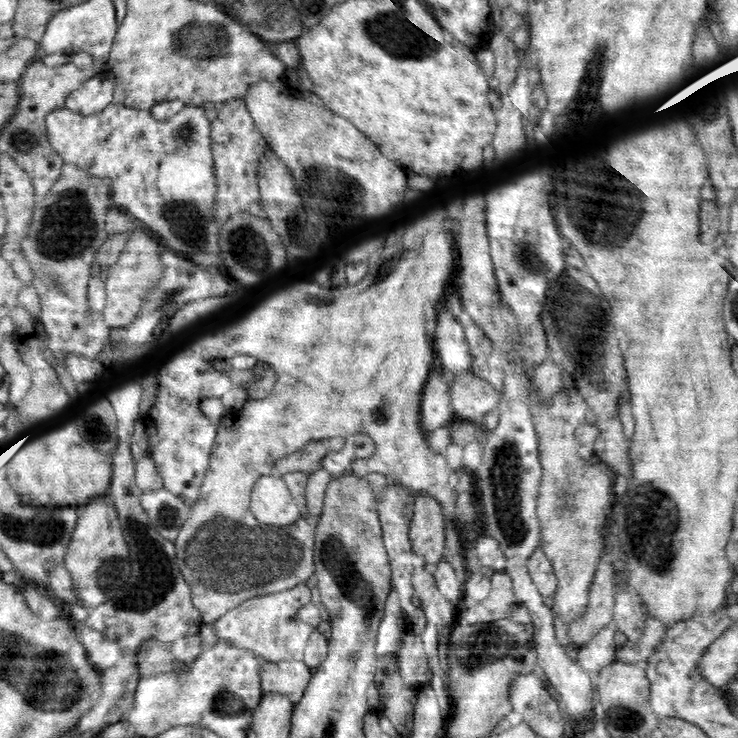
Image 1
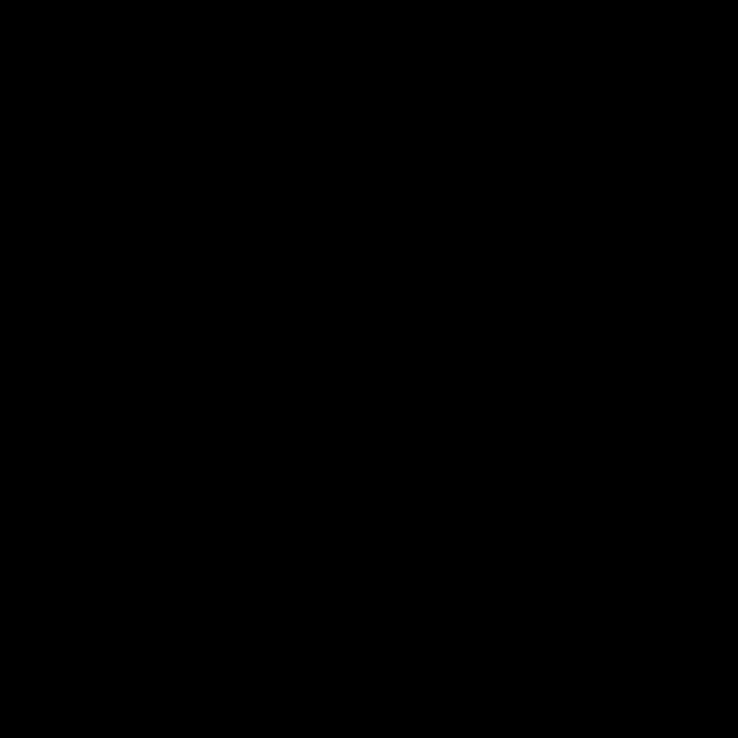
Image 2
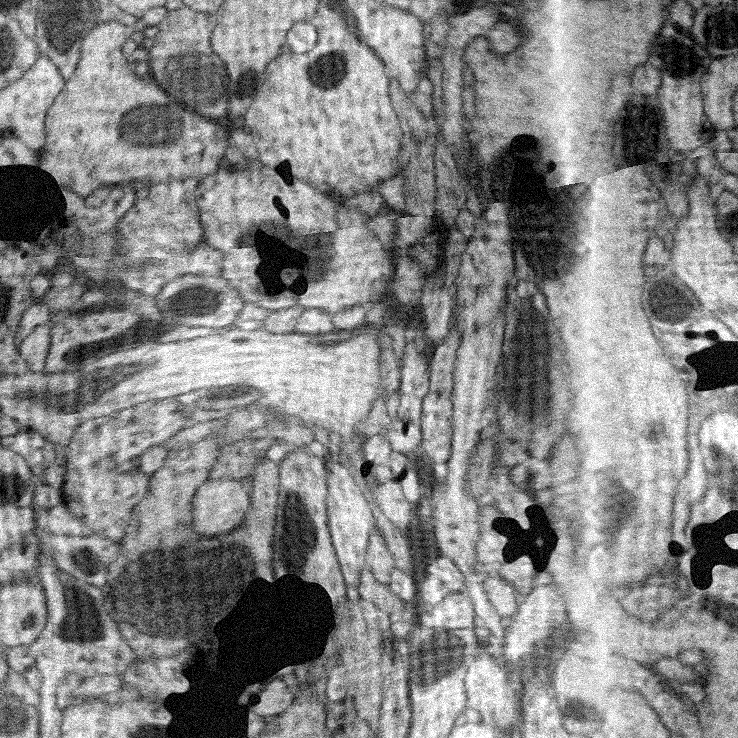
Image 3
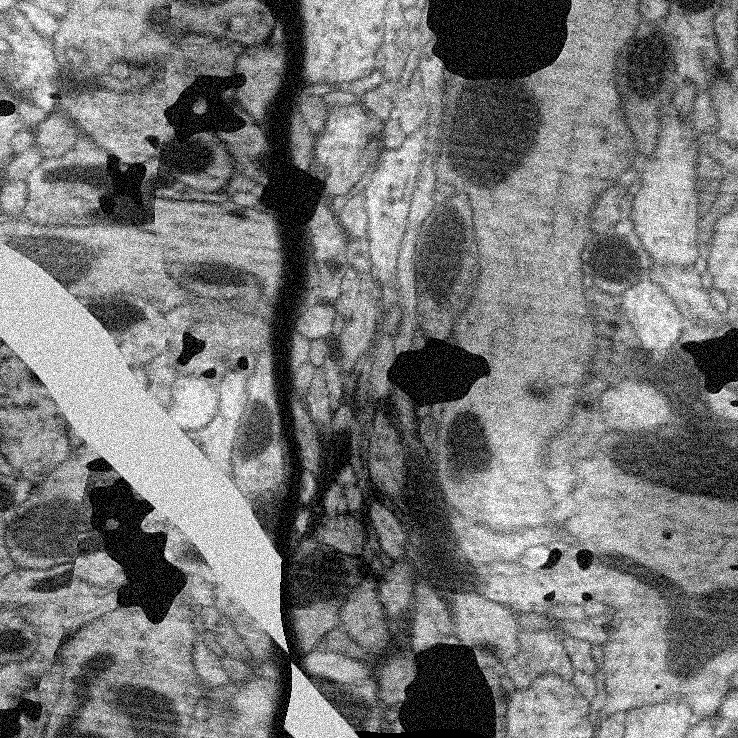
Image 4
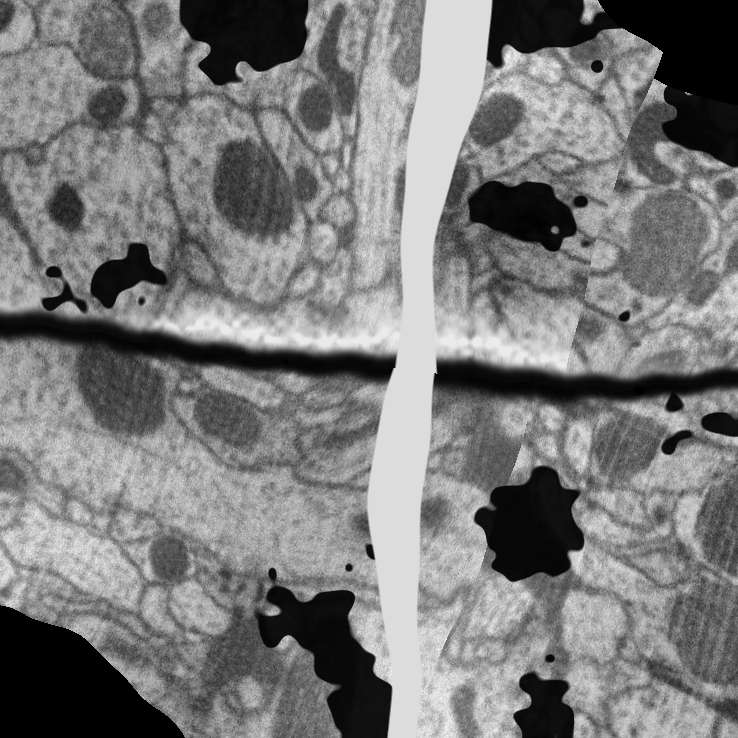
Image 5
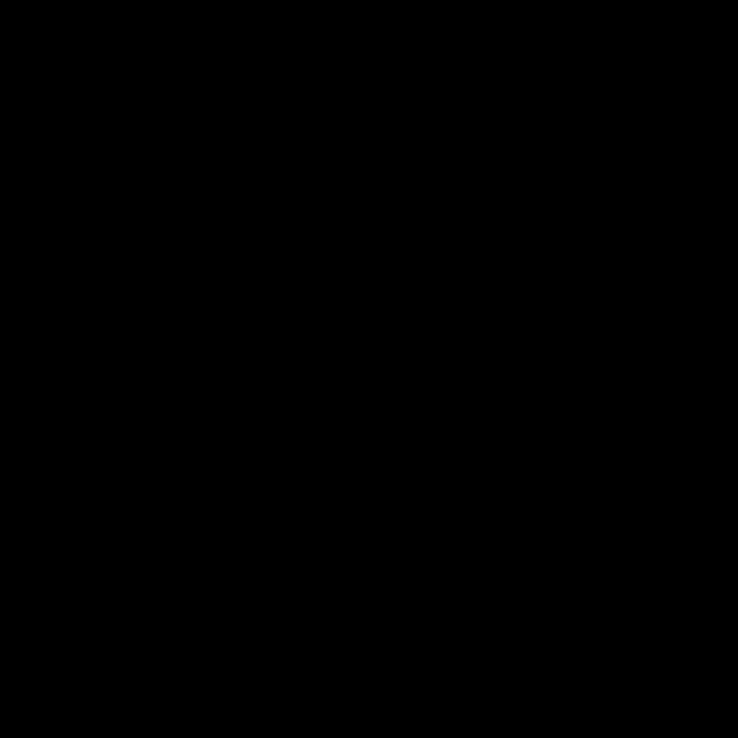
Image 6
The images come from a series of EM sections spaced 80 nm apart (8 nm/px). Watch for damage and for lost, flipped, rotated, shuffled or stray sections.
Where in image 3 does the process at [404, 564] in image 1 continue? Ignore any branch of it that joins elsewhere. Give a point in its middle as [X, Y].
[349, 511]

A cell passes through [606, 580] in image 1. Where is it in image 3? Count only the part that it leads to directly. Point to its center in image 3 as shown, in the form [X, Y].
[541, 613]

